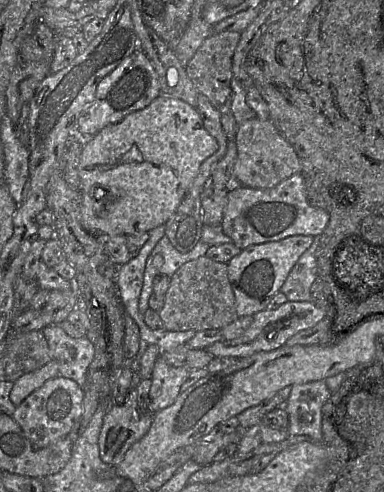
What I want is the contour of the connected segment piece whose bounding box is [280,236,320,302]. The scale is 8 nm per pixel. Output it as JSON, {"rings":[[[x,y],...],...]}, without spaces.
{"rings":[[[314,237],[310,248],[298,259],[287,279],[280,288],[288,301],[310,301],[310,288],[317,277],[317,262],[315,252],[319,245],[320,237]]]}

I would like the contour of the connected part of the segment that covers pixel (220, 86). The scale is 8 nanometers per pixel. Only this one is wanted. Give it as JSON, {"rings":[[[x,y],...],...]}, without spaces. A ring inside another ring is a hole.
{"rings":[[[239,32],[213,33],[204,40],[185,66],[185,71],[198,92],[207,97],[218,110],[231,97],[232,59],[240,38]]]}

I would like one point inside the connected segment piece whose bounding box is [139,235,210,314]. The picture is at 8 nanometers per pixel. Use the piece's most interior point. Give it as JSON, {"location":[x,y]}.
{"location":[164,259]}

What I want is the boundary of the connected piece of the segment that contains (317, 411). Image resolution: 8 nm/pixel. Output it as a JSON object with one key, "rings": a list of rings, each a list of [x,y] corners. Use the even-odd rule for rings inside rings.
{"rings":[[[325,380],[292,385],[283,407],[289,416],[289,435],[306,435],[313,442],[323,442],[322,407],[331,394]]]}

